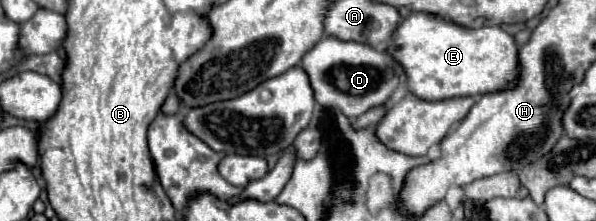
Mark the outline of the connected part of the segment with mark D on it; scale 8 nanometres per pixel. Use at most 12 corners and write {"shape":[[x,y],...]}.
{"shape":[[324,36],[306,52],[316,102],[350,118],[404,84],[390,46]]}

